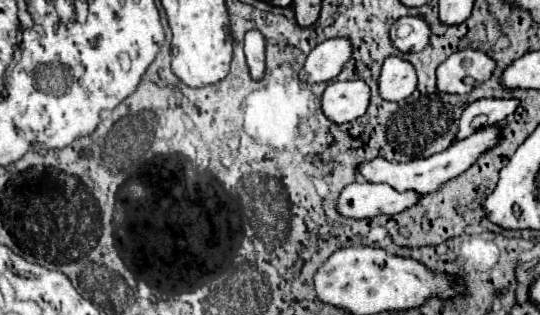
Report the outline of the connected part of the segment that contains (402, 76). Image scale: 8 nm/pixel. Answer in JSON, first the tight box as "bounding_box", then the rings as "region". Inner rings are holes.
{"bounding_box":[378,56,416,102],"region":[[[390,56],[384,60],[380,78],[378,78],[378,90],[380,98],[388,102],[400,102],[408,98],[416,88],[416,72],[410,62]]]}

